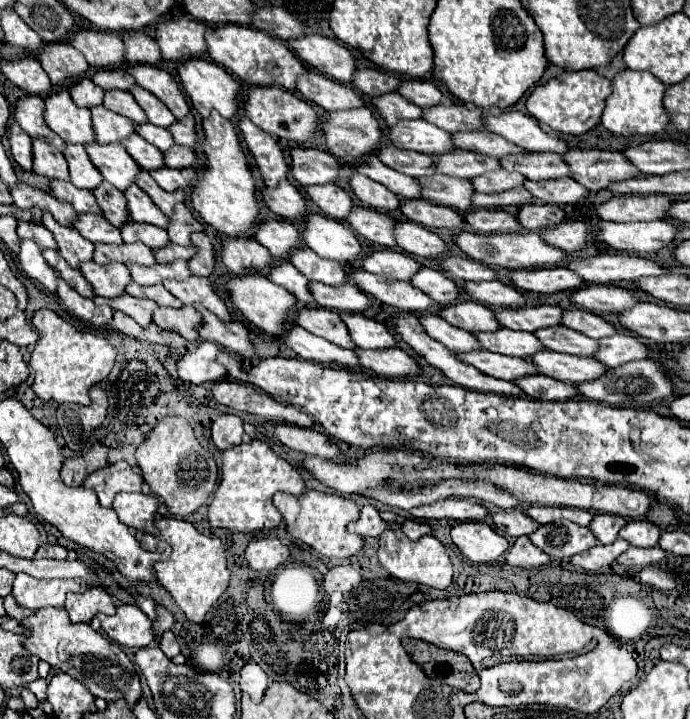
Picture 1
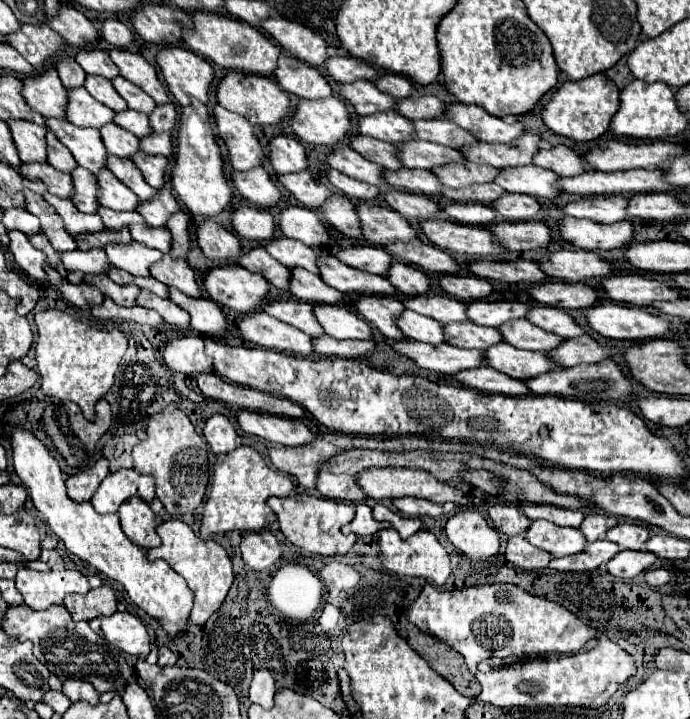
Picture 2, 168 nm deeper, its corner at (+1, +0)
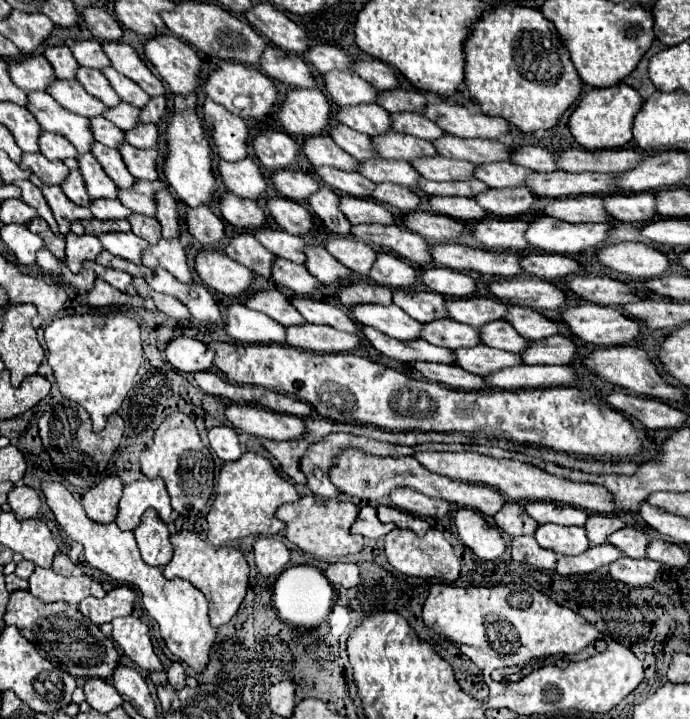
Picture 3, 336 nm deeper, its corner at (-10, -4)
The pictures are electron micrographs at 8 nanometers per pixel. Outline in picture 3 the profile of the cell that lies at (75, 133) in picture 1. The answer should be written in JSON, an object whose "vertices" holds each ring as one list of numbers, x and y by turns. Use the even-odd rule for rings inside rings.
{"vertices":[[20,56,18,60,8,62,12,82,24,92,48,92,56,80,52,64,42,56]]}

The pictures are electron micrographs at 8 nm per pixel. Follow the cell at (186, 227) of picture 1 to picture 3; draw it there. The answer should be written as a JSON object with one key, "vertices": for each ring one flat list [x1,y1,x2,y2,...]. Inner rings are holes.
{"vertices":[[138,180,134,184,134,188,120,190,118,200,124,206,128,206,132,212,138,212,138,214,154,218,156,216,156,192,160,192,164,188,166,188,166,184,162,180,154,180,154,182]]}

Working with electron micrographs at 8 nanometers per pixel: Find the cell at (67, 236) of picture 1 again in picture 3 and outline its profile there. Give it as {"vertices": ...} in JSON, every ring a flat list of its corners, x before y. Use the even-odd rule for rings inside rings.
{"vertices":[[18,180,16,186,22,190,22,200,24,200,28,206,32,206,32,208,38,210,38,214,50,224,52,232,58,234,58,236,62,236,62,238,66,238,66,236,60,234,60,230,56,228,56,220,54,220,54,216,52,216,52,210,48,208,48,204,46,204,46,200,44,200,40,188,36,188,30,180]]}

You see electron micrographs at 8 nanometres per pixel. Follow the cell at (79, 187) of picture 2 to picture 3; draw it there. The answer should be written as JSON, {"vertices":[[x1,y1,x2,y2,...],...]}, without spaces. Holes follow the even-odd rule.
{"vertices":[[70,170,70,176,68,176,66,182,62,184,62,190,64,190,64,194,66,194,74,204,84,206,84,208,90,206,90,196,88,196,88,192,86,192,86,188,84,188,84,178,80,176,78,170]]}

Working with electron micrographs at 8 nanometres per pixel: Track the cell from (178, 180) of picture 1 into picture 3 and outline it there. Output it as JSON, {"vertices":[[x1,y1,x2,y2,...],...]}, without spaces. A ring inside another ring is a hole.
{"vertices":[[130,144,120,146,120,154,124,156,126,168,130,174,138,180,158,180,158,170,156,170,156,160,158,160,158,150,140,150]]}

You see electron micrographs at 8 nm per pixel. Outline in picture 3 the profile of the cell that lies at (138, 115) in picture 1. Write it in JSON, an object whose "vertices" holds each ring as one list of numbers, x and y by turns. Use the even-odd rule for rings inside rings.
{"vertices":[[78,68,76,80,86,88,88,94,92,94,92,96,98,98,98,100,102,100,108,108,114,108,114,104,122,102,120,96,116,96,116,92,112,90,112,86,108,84,108,78,104,78,100,70]]}

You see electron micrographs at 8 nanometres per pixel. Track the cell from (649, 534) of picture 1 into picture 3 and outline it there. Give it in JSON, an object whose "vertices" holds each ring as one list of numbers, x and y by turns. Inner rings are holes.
{"vertices":[[622,528,620,532,614,532,608,538,610,544,620,548,628,558,646,558,646,550,650,544,650,538,636,528]]}

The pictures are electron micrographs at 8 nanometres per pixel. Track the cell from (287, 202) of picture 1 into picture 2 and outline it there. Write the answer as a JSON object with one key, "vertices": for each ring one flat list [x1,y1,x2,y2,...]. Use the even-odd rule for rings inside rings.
{"vertices":[[255,166,249,172,231,170,231,180,243,198,253,202,255,206,267,208,279,202,279,190,263,170,263,166]]}

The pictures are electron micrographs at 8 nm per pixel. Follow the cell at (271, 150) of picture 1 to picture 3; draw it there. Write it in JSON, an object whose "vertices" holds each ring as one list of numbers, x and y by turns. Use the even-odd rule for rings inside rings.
{"vertices":[[204,100,204,120,210,126,218,154,222,160,236,162,248,156,250,130,240,116,232,116,224,106,214,100]]}

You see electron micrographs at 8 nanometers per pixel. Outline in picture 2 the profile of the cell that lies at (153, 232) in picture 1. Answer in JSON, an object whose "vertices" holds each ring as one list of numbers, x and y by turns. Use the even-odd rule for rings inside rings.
{"vertices":[[105,206,97,208,97,214,103,218,105,228,121,228,121,226,129,226,133,222,143,222,141,216,137,216,137,212,115,212]]}

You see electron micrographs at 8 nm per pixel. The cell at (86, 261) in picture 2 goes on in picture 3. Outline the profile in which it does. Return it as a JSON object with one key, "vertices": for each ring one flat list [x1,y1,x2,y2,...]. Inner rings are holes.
{"vertices":[[66,236,66,264,68,268,78,274,82,270,84,262,94,262,98,254,102,252,102,244,96,236]]}

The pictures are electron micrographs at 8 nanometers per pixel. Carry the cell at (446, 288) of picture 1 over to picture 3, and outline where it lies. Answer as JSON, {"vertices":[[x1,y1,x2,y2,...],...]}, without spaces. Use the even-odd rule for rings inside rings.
{"vertices":[[378,252,378,260,372,266,368,278,392,290,406,290,418,282,418,272,402,258,388,252]]}

